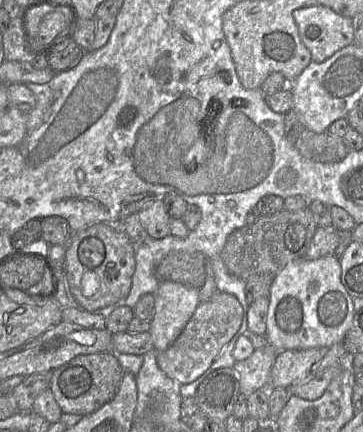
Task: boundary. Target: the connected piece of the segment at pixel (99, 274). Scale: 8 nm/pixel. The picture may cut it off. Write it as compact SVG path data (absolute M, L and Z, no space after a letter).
M121 222L100 223L74 231L65 247L68 288L78 308L93 312L123 301L130 293L136 268L136 245L121 228Z

